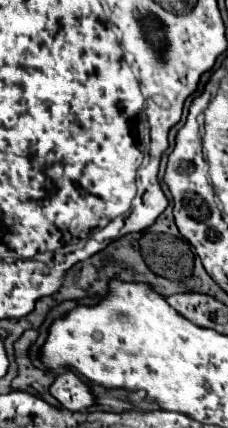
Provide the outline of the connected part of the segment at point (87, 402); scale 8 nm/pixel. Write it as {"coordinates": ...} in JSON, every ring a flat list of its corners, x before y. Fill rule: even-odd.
{"coordinates":[[66,371,56,377,50,385,50,393,68,411,86,411,94,405,94,393,88,383,84,383,74,371]]}

